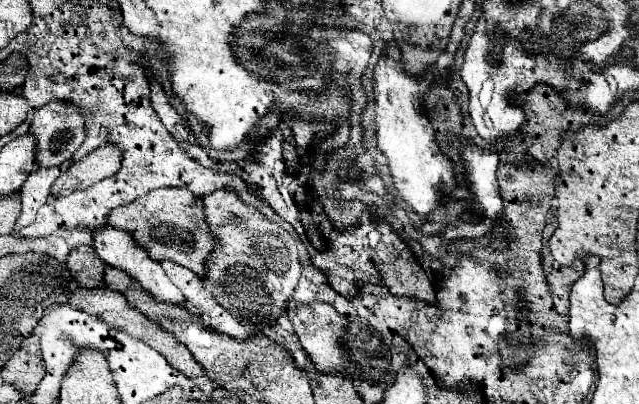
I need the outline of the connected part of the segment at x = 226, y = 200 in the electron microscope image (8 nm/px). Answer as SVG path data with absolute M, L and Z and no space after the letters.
M217 190L205 196L203 212L209 234L215 240L213 252L205 260L205 276L201 278L205 292L213 294L223 308L227 304L231 316L247 326L251 334L271 328L287 314L287 306L301 276L297 232L287 222L271 222L229 190Z

